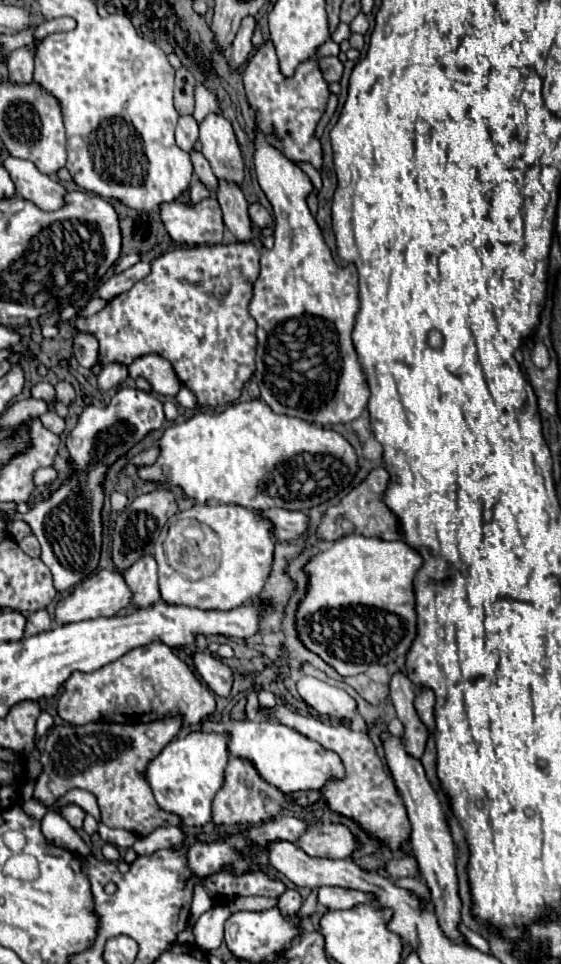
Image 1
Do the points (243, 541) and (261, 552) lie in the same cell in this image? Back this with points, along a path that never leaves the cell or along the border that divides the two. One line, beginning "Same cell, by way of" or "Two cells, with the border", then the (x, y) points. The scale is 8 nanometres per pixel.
Same cell, by way of (250, 552)

